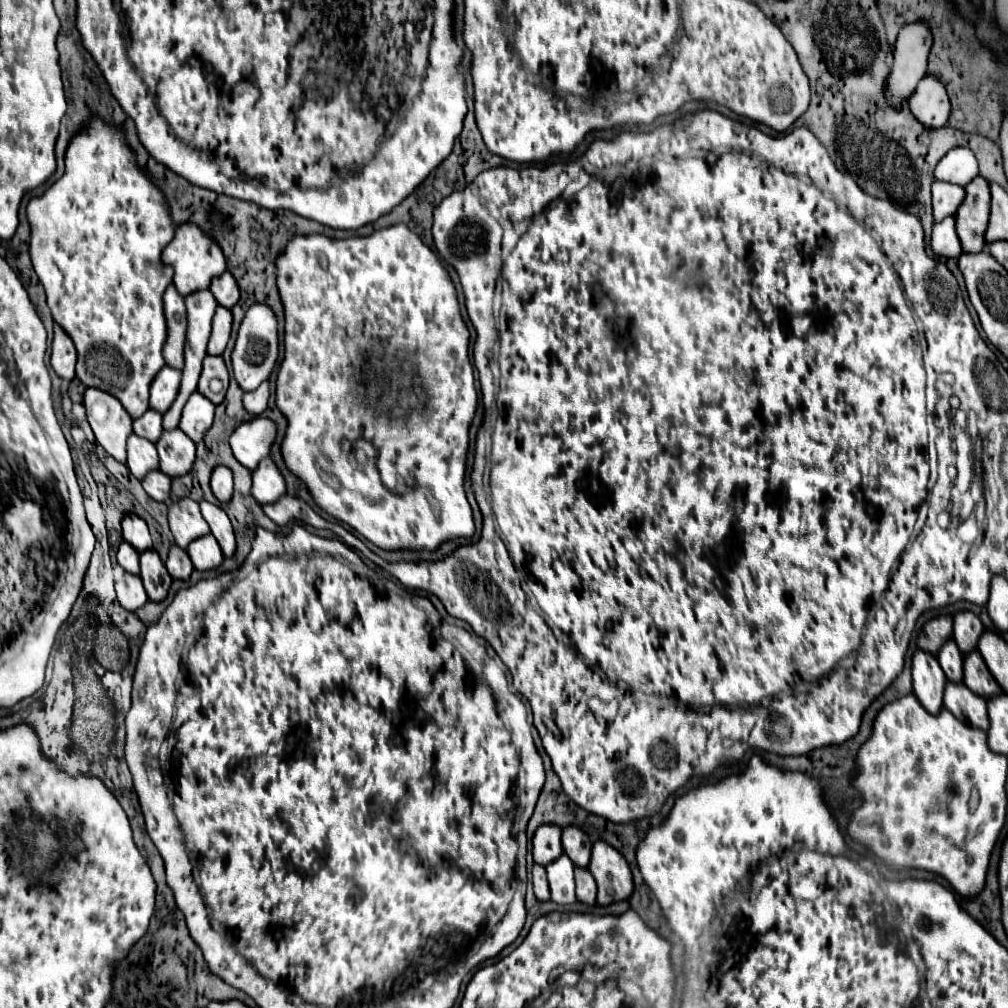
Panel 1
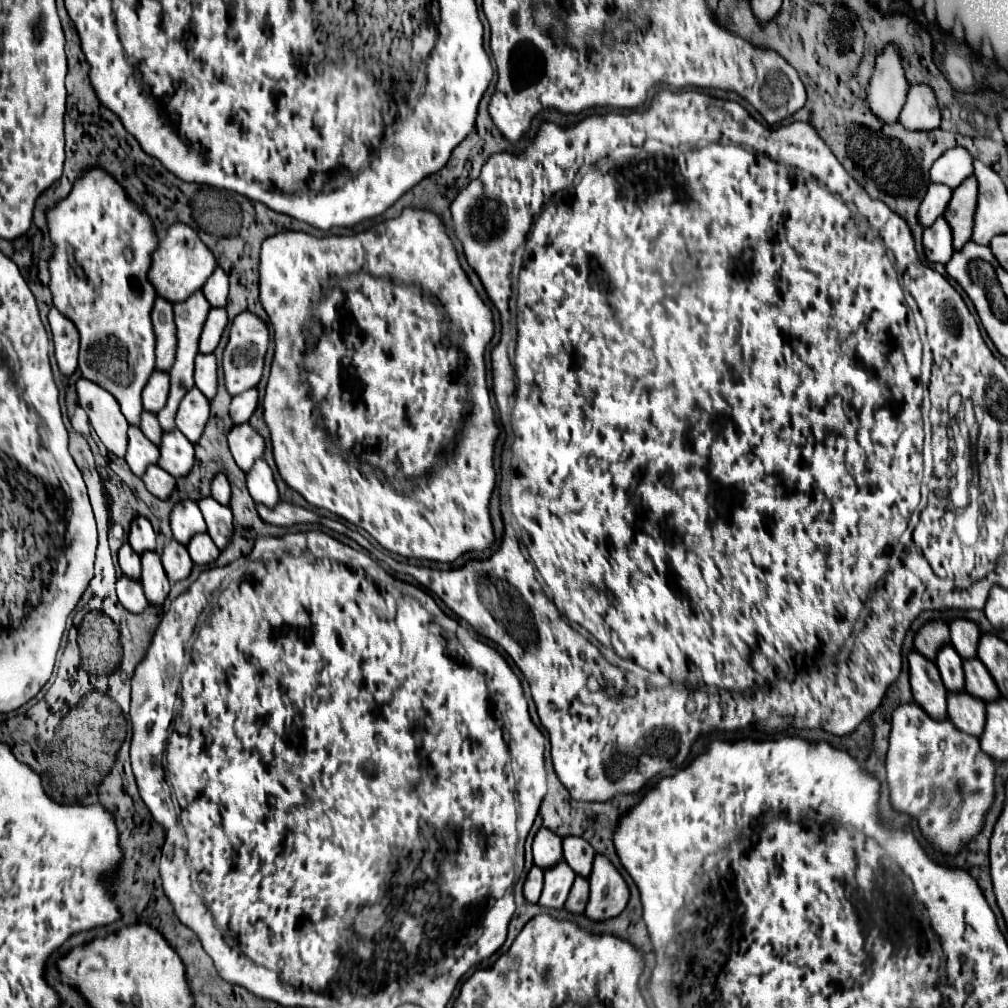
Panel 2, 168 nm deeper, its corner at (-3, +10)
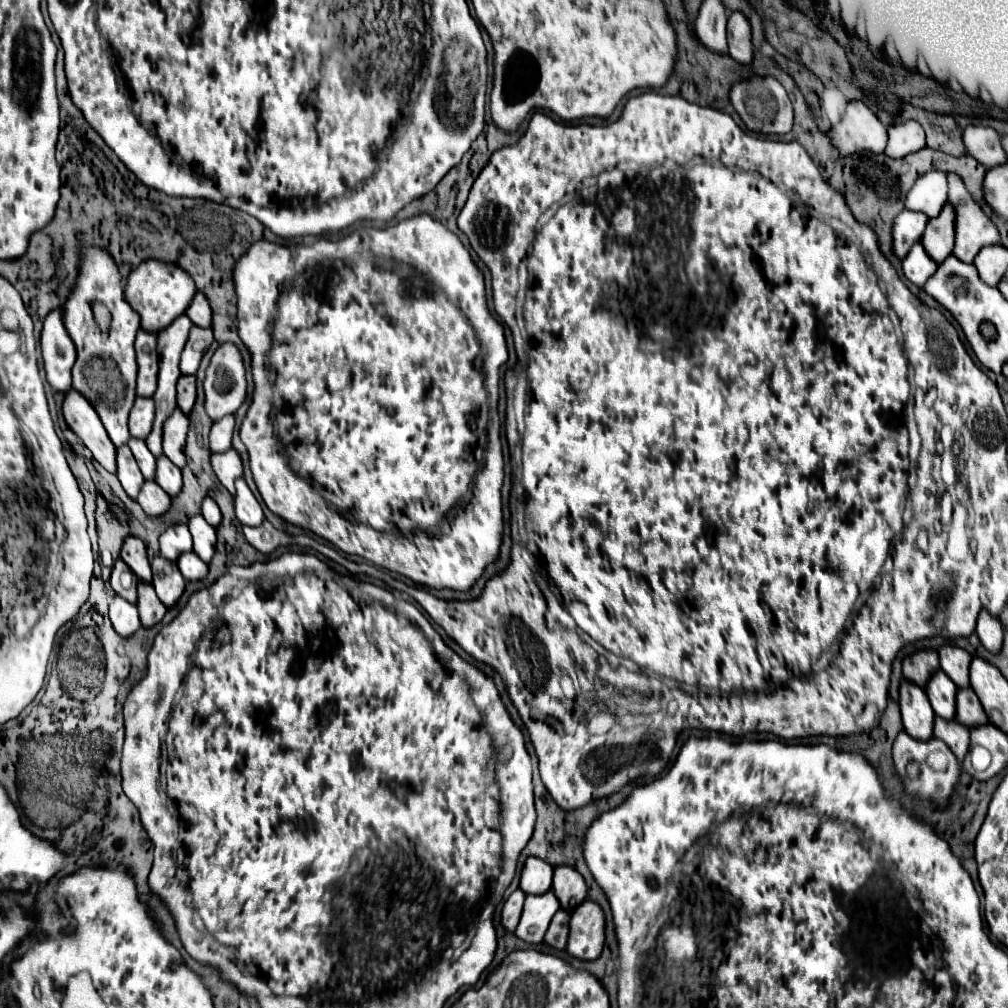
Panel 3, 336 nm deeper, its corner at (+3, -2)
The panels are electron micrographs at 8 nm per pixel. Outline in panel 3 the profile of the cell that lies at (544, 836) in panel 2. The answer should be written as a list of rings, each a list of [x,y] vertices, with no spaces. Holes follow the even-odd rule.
[[[528,857],[524,863],[524,869],[522,869],[520,887],[528,895],[546,893],[552,887],[552,871],[554,871],[554,867],[548,861],[542,861],[538,857]]]

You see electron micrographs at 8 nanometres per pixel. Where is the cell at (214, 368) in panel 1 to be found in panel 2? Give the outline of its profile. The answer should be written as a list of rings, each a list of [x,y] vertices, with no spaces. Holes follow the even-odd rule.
[[[196,355],[194,361],[194,383],[206,395],[206,399],[212,399],[216,395],[216,357],[210,355]],[[198,371],[200,371],[200,385],[198,385]]]

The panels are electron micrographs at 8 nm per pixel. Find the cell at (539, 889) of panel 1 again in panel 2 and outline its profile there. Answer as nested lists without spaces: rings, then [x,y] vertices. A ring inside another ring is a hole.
[[[532,867],[526,881],[524,881],[524,899],[528,903],[536,903],[538,897],[540,897],[540,891],[542,891],[542,879],[544,879],[544,871],[540,867]]]

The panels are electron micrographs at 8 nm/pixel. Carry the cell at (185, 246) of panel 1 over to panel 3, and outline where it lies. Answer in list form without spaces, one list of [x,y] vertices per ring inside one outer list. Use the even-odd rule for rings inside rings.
[[[146,259],[140,267],[132,269],[126,283],[126,297],[132,309],[136,309],[142,317],[142,327],[146,331],[160,331],[168,327],[180,313],[186,311],[192,297],[196,295],[196,283],[188,271],[184,271],[176,263],[166,263],[160,259]]]

